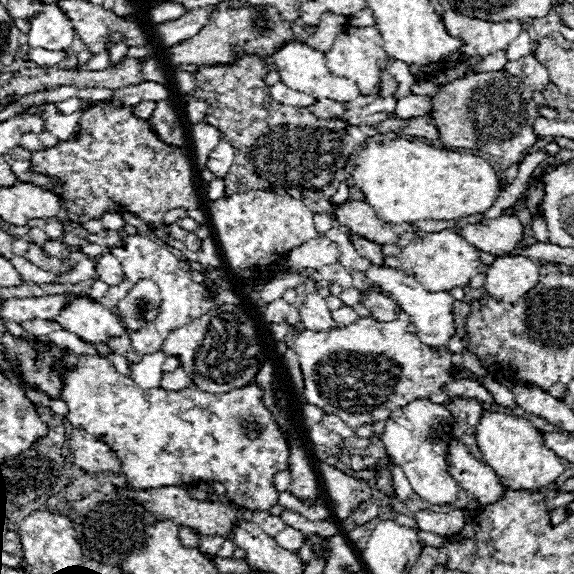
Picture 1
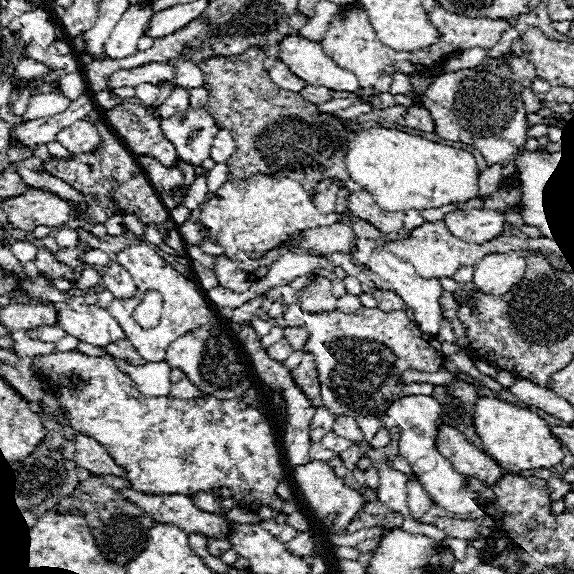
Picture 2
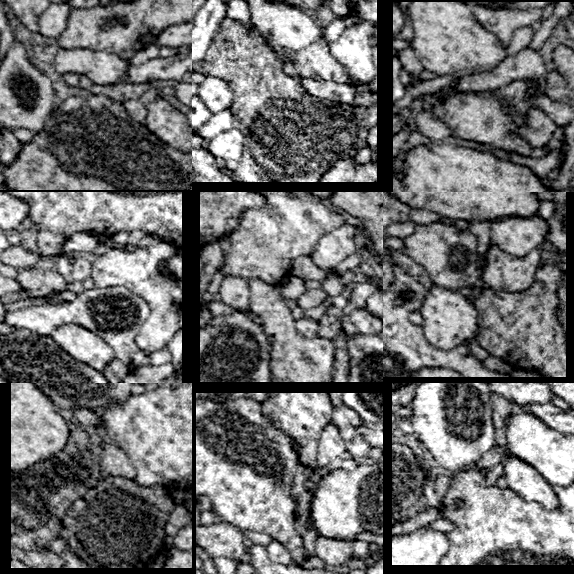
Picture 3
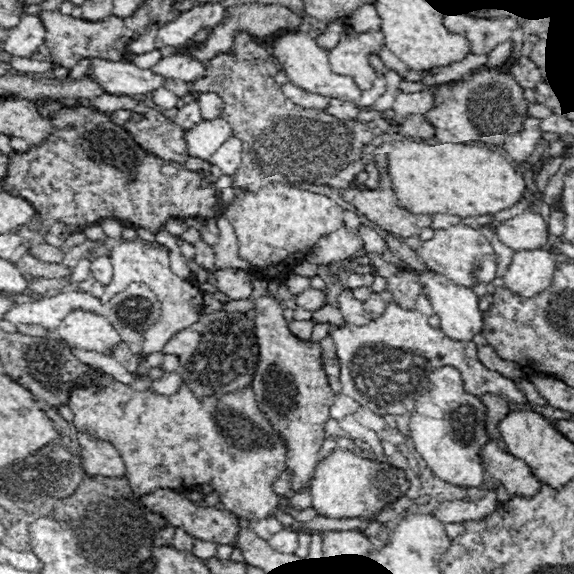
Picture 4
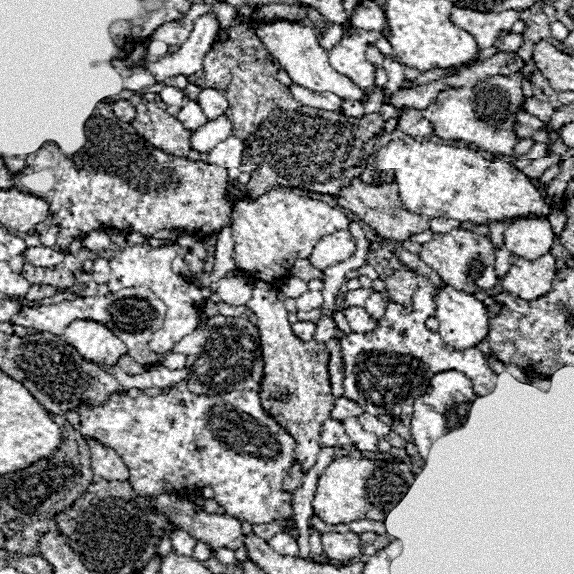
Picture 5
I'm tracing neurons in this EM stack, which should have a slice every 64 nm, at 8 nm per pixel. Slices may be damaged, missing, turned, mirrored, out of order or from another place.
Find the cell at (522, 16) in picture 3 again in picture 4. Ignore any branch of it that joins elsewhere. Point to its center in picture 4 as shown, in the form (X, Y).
(484, 35)

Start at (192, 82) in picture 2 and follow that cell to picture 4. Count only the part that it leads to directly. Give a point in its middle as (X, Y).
(180, 67)

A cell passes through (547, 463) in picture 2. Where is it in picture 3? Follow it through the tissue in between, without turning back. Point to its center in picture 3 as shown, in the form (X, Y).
(559, 457)

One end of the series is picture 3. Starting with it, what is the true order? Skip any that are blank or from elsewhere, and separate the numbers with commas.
3, 5, 4, 1, 2

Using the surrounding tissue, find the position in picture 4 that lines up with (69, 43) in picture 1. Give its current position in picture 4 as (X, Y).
(39, 53)

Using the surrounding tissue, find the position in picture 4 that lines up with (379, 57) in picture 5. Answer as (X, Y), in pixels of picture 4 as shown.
(378, 59)

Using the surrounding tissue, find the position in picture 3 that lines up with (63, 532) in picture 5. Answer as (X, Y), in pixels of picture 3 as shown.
(66, 526)

